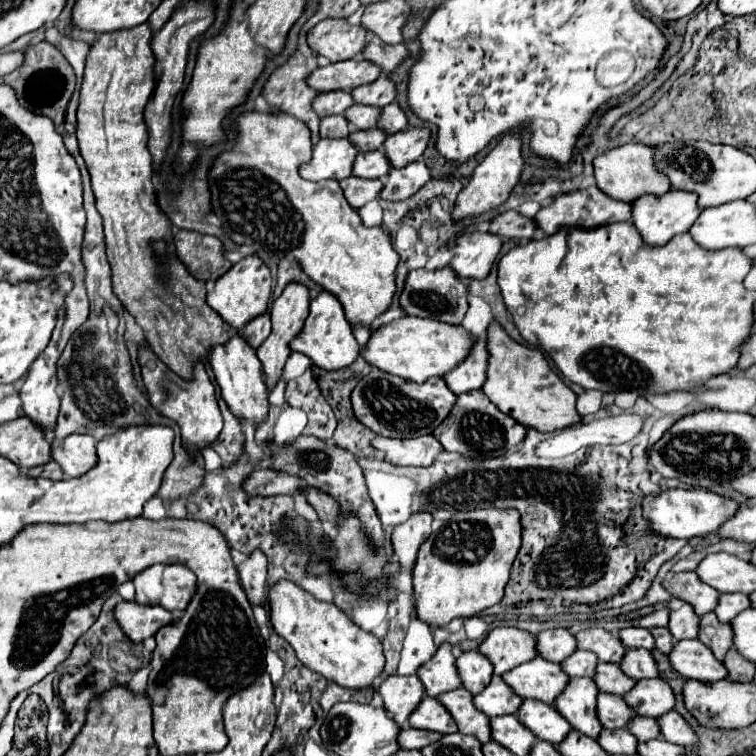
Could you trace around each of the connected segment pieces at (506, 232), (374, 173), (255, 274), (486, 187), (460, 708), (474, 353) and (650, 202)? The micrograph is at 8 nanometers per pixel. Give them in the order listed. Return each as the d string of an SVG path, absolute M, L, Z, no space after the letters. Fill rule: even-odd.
M505 211L501 215L497 215L491 225L489 225L489 233L505 237L505 239L521 239L521 241L529 241L535 233L535 221L531 221L529 217L519 215L517 211Z
M377 149L371 153L359 153L353 165L353 175L363 179L379 179L389 175L393 167L389 167L389 159L385 159L385 151Z
M249 255L249 257L241 259L239 263L235 263L223 277L219 277L215 281L215 287L207 293L207 303L209 303L209 307L213 307L223 317L223 321L237 335L243 335L243 339L253 349L259 349L261 343L267 339L269 331L271 331L269 313L265 313L267 305L269 305L269 297L271 297L271 273L269 273L269 267L259 257Z
M519 133L505 135L489 151L489 155L475 167L469 183L463 187L463 191L457 197L457 205L455 205L455 211L453 211L453 219L463 219L463 217L469 217L469 215L479 215L479 213L485 213L485 211L495 209L501 203L505 203L509 199L513 187L519 183L519 177L521 177L523 167L525 167L525 161L523 161L521 135Z
M455 689L445 695L439 695L439 701L447 707L447 711L453 715L459 733L463 735L475 735L481 743L491 741L489 731L489 717L485 713L479 713L473 705L473 695L469 691Z
M479 335L475 337L475 343L469 355L443 379L447 387L455 395L459 395L459 393L467 393L473 389L481 389L485 381L485 371L487 371L487 349L485 349L485 337Z
M671 189L663 195L641 195L631 201L631 221L649 245L665 245L673 235L689 231L699 213L701 209L697 207L697 195L689 191Z

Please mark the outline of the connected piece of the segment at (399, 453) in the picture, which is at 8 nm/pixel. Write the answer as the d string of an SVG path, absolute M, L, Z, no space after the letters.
M423 435L415 439L383 439L375 437L371 447L377 451L379 459L391 465L431 465L435 455L443 451L441 443L433 435Z

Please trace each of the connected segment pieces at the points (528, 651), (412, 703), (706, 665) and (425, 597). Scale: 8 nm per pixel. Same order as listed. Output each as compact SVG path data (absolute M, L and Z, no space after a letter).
M497 627L479 645L481 653L493 663L495 673L503 675L513 667L539 657L535 637L517 627Z
M391 675L377 687L377 691L385 701L385 709L393 713L401 727L407 727L409 715L417 709L425 695L425 687L417 675Z
M701 639L677 641L669 659L673 669L685 679L697 679L705 683L727 679L725 665L713 659L713 653L705 647L705 643L701 643Z
M475 509L459 511L449 521L439 523L429 539L421 545L413 569L413 599L415 615L429 627L445 627L455 617L473 617L503 599L503 589L509 581L509 569L521 547L521 523L515 509Z

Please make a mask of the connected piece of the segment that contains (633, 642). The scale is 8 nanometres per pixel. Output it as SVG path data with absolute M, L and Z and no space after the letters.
M629 627L621 631L621 641L625 647L645 647L653 649L653 635L649 629L641 627Z

